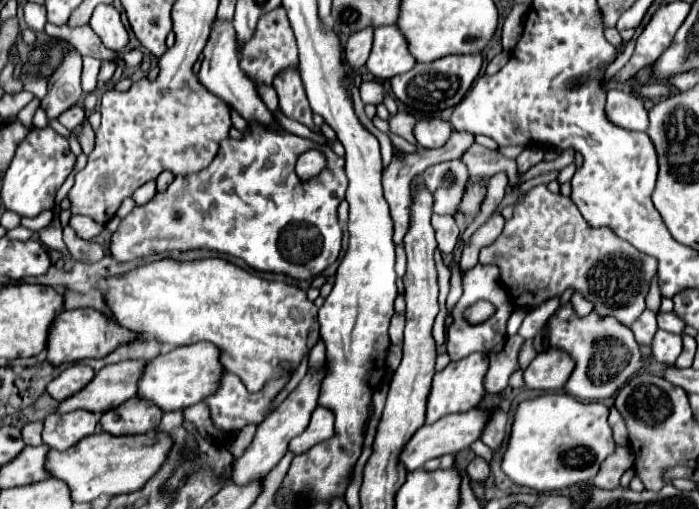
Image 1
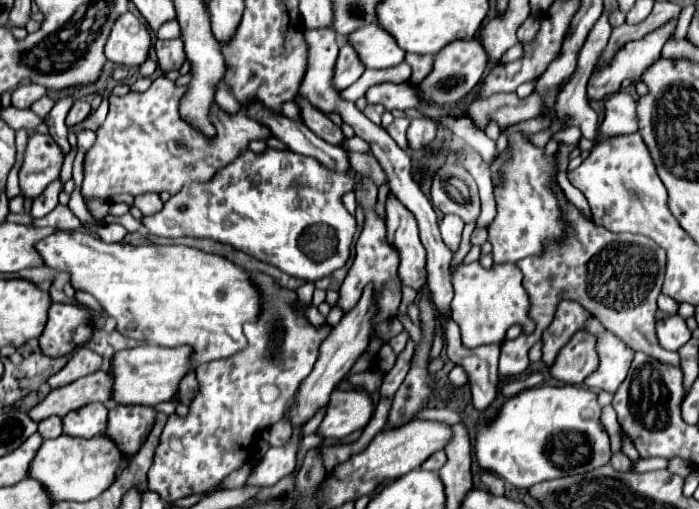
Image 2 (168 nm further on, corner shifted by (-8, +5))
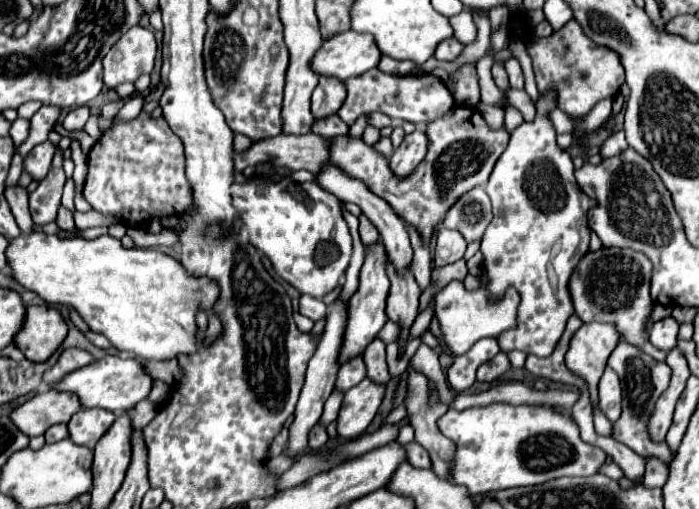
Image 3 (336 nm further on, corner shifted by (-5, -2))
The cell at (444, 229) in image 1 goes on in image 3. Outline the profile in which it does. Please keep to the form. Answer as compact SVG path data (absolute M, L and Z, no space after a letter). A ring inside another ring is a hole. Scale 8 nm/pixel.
M448 228L438 230L438 244L434 250L434 266L446 266L460 258L464 258L466 252L466 240L460 236L460 232L452 232Z

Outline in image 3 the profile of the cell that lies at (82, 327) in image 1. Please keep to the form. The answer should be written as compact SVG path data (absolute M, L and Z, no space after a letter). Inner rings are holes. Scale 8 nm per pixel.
M28 306L26 322L16 336L16 346L28 360L46 362L68 336L68 324L56 308Z

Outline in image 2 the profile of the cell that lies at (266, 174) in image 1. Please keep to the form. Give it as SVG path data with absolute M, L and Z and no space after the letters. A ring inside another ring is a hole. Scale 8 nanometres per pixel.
M265 149L261 155L245 151L231 165L223 167L211 181L185 185L165 203L163 211L143 217L143 227L149 235L207 237L229 243L235 249L271 263L293 277L315 283L317 279L331 275L335 269L341 269L351 255L355 217L341 201L347 191L353 191L351 177L343 177L343 173L327 173L327 169L323 169L323 165L311 157L275 149Z

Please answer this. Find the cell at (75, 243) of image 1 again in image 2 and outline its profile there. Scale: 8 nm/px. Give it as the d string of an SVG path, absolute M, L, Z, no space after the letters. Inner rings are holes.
M57 205L47 217L35 219L35 227L53 227L53 229L63 229L63 231L75 231L81 227L81 221L71 213L67 205Z

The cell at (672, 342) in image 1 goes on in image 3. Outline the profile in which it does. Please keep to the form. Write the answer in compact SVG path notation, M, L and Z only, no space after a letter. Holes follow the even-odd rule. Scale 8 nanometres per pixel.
M664 318L660 322L654 322L654 326L650 328L650 342L664 352L670 352L672 348L676 348L678 342L678 322L672 318Z

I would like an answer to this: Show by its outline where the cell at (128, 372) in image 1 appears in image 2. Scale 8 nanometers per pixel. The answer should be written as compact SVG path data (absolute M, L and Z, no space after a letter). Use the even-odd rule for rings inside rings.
M99 369L91 375L85 375L61 389L53 389L43 401L39 401L31 411L29 417L39 423L51 415L67 415L89 403L111 403L111 377L105 369Z

